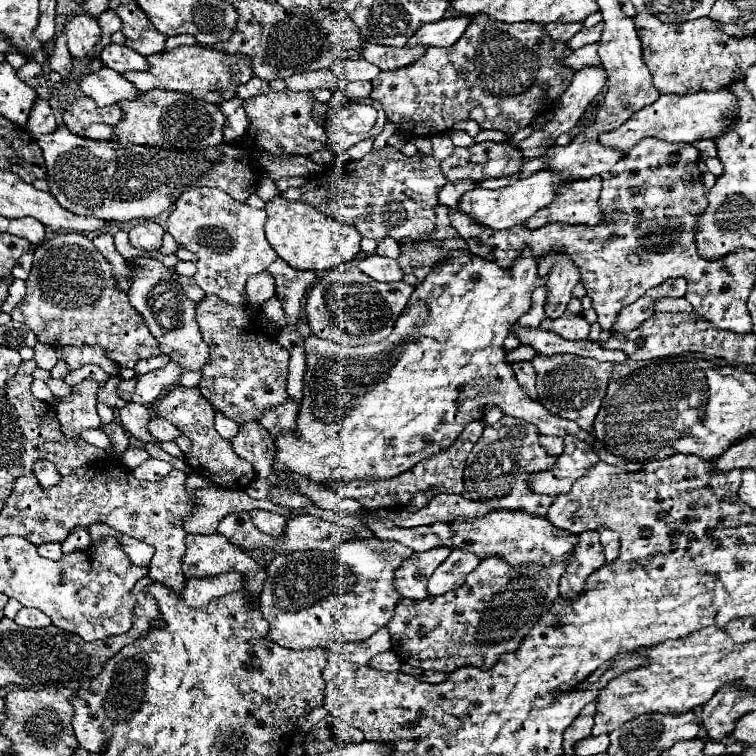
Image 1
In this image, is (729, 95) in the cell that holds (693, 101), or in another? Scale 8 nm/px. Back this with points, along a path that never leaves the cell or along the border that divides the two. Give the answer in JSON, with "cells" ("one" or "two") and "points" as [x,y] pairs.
{"cells":"one","points":[[711,100]]}

